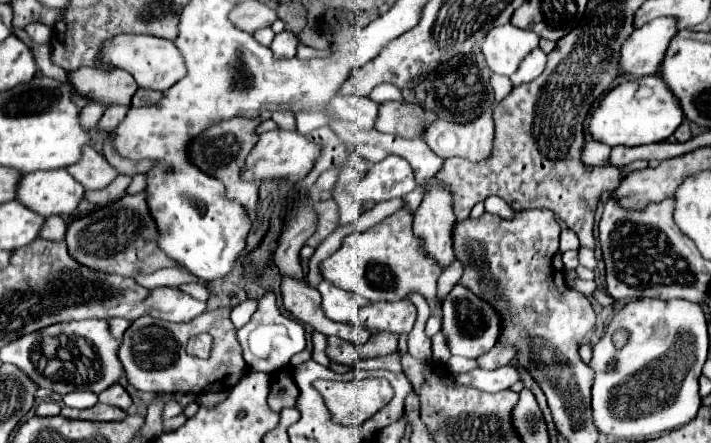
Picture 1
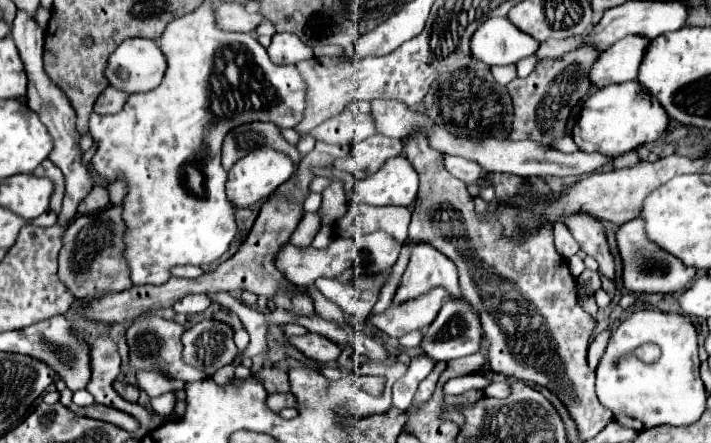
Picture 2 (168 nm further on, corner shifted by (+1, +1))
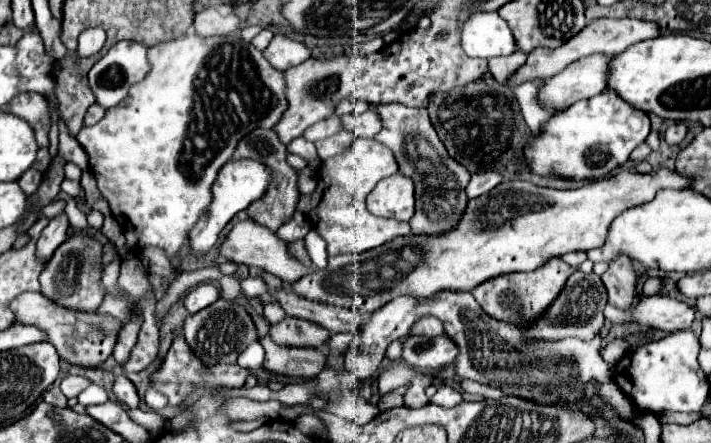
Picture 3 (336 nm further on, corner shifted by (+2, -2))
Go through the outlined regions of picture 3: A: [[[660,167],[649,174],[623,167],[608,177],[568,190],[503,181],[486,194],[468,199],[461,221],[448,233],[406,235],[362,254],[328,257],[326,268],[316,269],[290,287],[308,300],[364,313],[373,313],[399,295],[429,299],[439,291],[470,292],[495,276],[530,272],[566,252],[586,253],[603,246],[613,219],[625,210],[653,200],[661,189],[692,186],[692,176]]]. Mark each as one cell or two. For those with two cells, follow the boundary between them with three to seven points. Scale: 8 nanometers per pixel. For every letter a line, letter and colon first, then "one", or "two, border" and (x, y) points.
A: one

